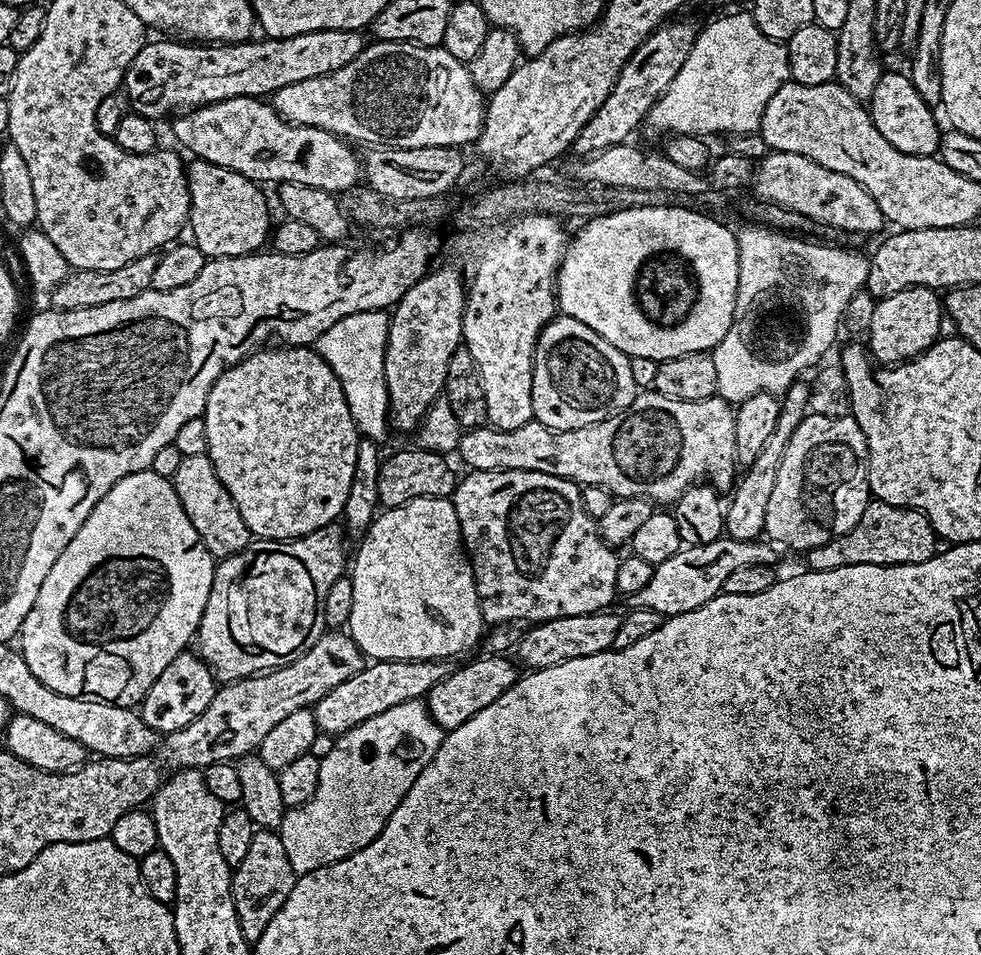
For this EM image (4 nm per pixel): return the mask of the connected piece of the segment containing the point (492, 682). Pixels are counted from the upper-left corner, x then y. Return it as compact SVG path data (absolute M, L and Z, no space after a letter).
M483 655L477 660L470 661L469 664L462 665L461 668L460 665L453 667L449 676L442 682L438 682L434 686L434 690L428 692L426 697L428 713L440 728L451 730L462 726L462 722L474 718L474 714L478 714L478 710L482 710L486 706L490 706L490 702L502 698L502 694L506 694L506 690L510 690L510 686L516 684L517 665L507 655Z

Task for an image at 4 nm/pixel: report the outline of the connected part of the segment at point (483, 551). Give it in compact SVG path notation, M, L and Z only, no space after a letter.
M475 470L467 473L469 476L459 481L456 491L450 499L454 510L458 514L458 526L460 538L464 541L464 551L467 552L472 566L472 573L476 579L476 593L480 599L480 612L484 616L485 625L488 626L512 626L515 620L528 620L527 622L539 622L541 620L553 620L563 616L574 614L594 614L613 607L612 599L617 599L616 583L618 582L618 552L613 545L608 544L600 537L600 529L597 521L586 510L582 502L581 485L572 480L558 478L541 472L523 472L522 470L506 470L505 472L478 472Z

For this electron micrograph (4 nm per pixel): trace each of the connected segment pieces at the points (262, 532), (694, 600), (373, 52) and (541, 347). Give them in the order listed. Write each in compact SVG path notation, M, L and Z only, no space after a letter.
M265 347L263 350L257 350L239 364L235 364L234 367L226 368L210 390L203 415L208 439L206 454L212 460L212 465L222 486L226 486L230 498L234 498L253 537L262 540L296 540L299 536L309 536L314 530L325 528L326 525L341 519L346 506L346 498L350 494L350 482L354 478L354 462L358 458L358 446L362 439L354 418L350 414L350 406L346 402L346 394L342 390L340 379L334 374L334 370L330 370L330 366L320 357L320 353L316 351L315 347L279 347Z
M727 534L714 542L681 547L679 552L666 558L666 562L653 567L650 582L646 582L646 586L642 586L638 594L627 597L627 607L654 610L666 618L698 610L698 606L710 602L723 593L726 578L734 570L755 564L775 565L776 551L778 551L777 545L767 539L735 540L733 536Z
M376 40L369 43L354 62L294 86L282 86L272 93L270 103L289 124L305 124L333 132L349 142L382 148L421 148L422 146L465 146L479 141L484 125L485 93L470 78L468 64L454 58L442 46L427 48L408 42Z
M557 314L552 317L552 321L540 331L540 337L536 340L536 347L534 349L534 366L532 367L532 414L533 417L541 424L551 425L555 422L557 425L570 428L580 428L583 424L593 424L594 422L602 422L608 420L612 416L617 416L618 413L623 412L624 409L629 408L634 402L634 398L638 394L636 383L634 382L634 374L630 374L631 359L620 352L614 346L610 346L610 342L606 342L606 338L602 338L594 330L590 330L590 326L586 326L582 322L578 322L574 318L563 314Z

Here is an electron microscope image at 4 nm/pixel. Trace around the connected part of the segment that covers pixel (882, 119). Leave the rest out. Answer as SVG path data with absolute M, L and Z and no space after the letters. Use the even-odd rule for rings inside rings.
M881 71L878 86L874 86L874 94L867 101L866 107L872 114L874 126L878 126L878 134L894 146L894 150L902 150L902 154L915 156L936 156L942 128L936 125L936 116L933 109L914 90L911 75L900 72Z

